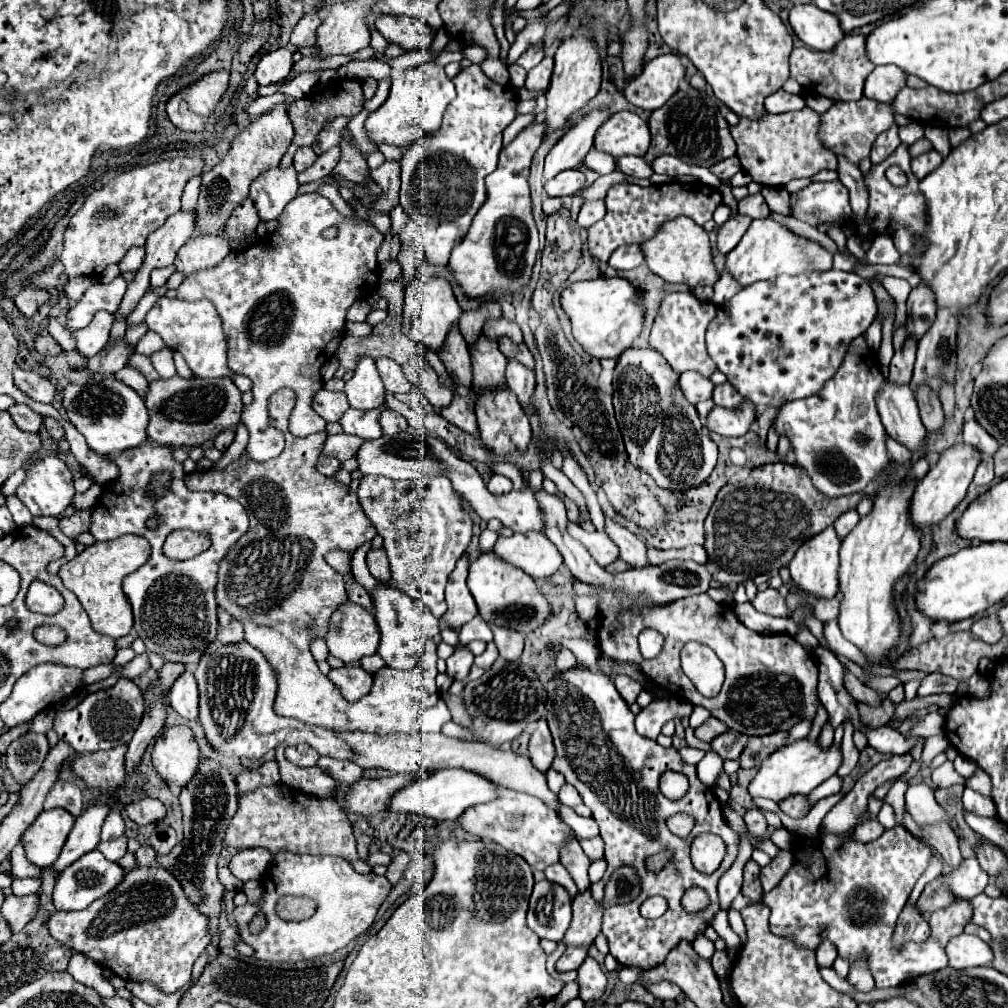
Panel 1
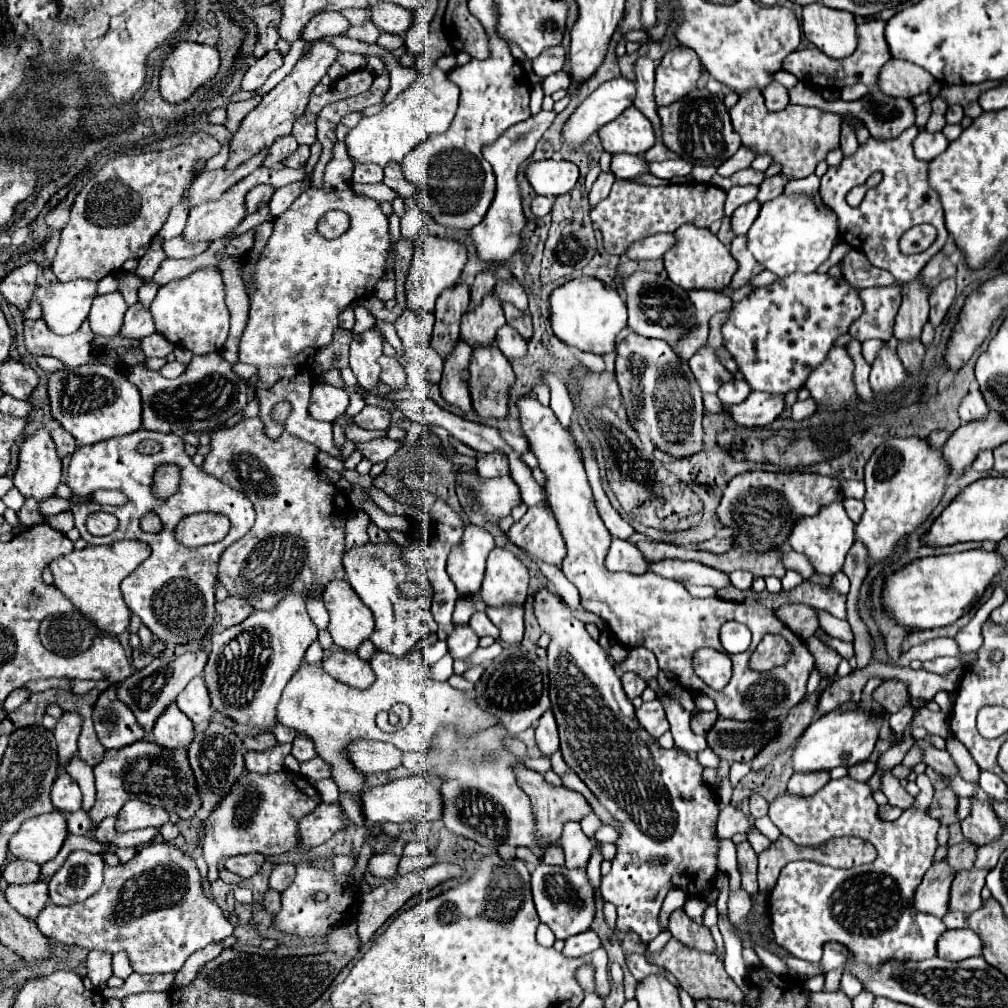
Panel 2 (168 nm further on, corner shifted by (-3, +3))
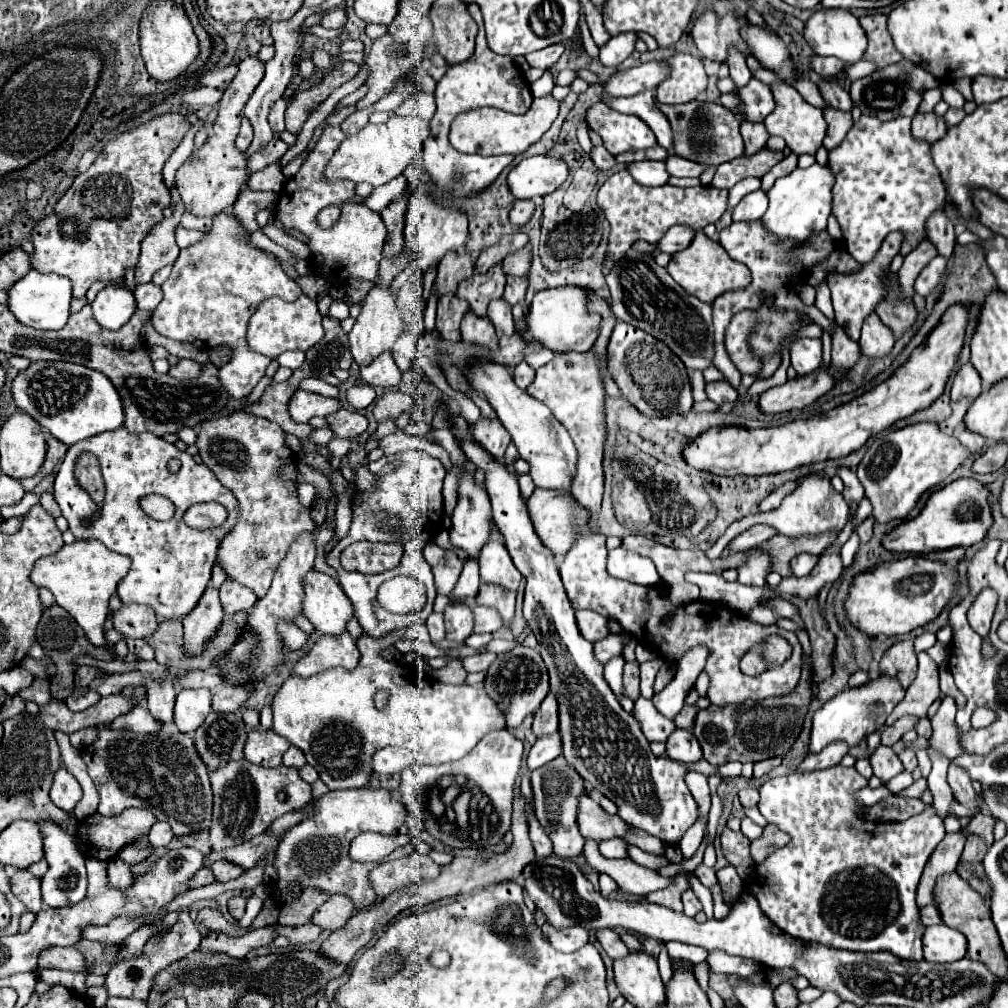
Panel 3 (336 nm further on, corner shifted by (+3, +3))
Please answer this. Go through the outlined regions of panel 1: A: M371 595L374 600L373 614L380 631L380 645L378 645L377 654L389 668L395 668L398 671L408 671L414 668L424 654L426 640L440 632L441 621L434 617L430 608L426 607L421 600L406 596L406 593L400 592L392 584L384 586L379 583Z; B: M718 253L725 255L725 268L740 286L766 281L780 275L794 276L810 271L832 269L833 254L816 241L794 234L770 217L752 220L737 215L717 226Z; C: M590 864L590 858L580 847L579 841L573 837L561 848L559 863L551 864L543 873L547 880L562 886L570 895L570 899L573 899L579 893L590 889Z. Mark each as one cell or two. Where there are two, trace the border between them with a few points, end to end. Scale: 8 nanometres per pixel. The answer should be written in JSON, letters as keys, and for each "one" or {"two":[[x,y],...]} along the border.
{"A":"one","B":{"two":[[752,220],[735,246],[724,254]]},"C":{"two":[[559,863],[563,865],[569,874],[578,893]]}}

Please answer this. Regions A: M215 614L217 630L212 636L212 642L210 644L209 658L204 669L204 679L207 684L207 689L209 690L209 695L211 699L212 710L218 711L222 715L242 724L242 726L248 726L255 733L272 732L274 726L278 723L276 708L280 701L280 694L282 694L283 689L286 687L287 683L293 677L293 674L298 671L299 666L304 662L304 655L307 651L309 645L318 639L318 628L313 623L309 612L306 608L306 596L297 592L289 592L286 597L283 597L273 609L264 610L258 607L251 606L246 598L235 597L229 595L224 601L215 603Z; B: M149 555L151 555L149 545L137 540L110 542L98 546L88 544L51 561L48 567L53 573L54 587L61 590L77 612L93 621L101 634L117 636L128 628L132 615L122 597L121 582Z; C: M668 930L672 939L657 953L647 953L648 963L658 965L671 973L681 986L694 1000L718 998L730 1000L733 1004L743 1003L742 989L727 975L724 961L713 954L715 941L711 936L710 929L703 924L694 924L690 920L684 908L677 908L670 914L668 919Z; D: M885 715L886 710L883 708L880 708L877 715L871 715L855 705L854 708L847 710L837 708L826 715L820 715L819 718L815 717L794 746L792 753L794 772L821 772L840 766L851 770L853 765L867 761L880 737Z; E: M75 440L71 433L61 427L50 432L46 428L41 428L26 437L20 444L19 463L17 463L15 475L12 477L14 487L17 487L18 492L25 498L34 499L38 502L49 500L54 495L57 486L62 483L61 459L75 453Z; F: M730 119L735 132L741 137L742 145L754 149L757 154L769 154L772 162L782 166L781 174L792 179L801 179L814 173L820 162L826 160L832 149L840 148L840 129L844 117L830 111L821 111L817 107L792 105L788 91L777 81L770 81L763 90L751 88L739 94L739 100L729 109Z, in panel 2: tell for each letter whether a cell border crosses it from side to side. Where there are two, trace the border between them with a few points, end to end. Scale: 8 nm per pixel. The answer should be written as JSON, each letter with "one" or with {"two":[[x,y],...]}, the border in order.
{"A":{"two":[[254,607],[242,621],[219,628]]},"B":"one","C":{"two":[[672,938],[699,951],[712,954]]},"D":"one","E":{"two":[[50,432],[56,453],[61,458]]},"F":{"two":[[761,90],[764,104],[771,111],[780,110],[789,102]]}}

